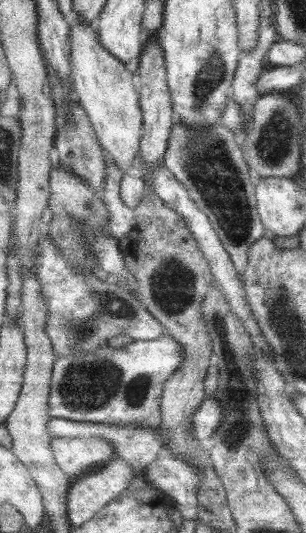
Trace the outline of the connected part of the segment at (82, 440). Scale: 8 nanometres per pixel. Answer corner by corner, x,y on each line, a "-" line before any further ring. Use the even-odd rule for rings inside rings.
55,437
50,445
59,468
73,479
117,457
112,444
99,437

